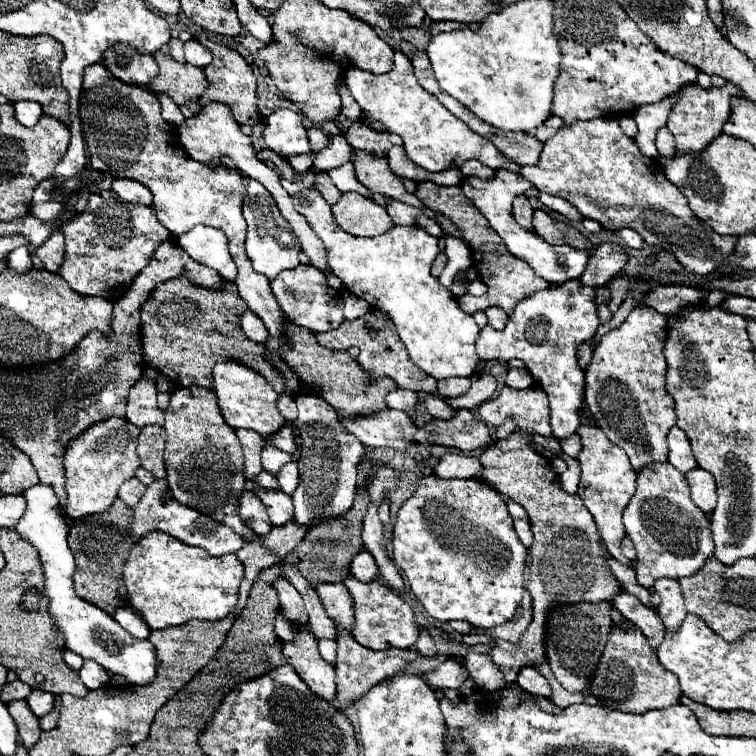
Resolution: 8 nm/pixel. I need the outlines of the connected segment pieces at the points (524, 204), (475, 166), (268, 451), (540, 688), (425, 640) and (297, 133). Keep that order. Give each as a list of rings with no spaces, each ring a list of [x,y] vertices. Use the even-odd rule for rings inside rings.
[[[517,196],[513,202],[513,216],[515,220],[523,226],[523,228],[531,228],[531,216],[533,216],[533,208],[527,200],[527,196]]]
[[[468,160],[467,162],[464,162],[460,170],[466,177],[475,176],[481,180],[489,180],[495,175],[495,170],[477,162],[476,160]]]
[[[265,446],[263,452],[261,452],[263,470],[269,472],[269,474],[273,474],[273,476],[277,476],[277,472],[279,472],[287,462],[291,462],[291,460],[293,460],[291,454],[287,454],[287,452],[283,452],[283,450],[277,450],[277,448],[273,448],[273,446]]]
[[[531,666],[521,668],[519,678],[517,678],[517,684],[525,692],[529,692],[529,694],[537,694],[537,696],[545,696],[545,698],[551,694],[551,688],[549,688],[547,680],[535,668],[531,668]]]
[[[419,626],[419,640],[417,640],[415,646],[417,646],[417,652],[423,654],[423,656],[435,656],[435,654],[437,654],[435,642],[433,642],[429,630],[423,628],[423,626]]]
[[[275,110],[265,120],[263,138],[265,146],[281,158],[311,152],[307,130],[301,122],[301,116],[293,110]]]

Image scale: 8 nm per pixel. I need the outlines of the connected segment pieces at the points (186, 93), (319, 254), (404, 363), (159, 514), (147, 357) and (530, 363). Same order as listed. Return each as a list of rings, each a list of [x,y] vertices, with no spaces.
[[[163,50],[155,52],[153,58],[161,70],[159,76],[149,84],[153,92],[165,92],[181,106],[185,102],[197,102],[199,96],[207,90],[207,76],[201,68],[187,62],[181,64]]]
[[[207,102],[195,116],[183,120],[183,124],[179,126],[179,142],[183,144],[185,152],[187,152],[193,160],[197,160],[197,162],[201,162],[201,164],[209,164],[209,162],[213,162],[213,160],[221,160],[221,158],[227,156],[227,158],[231,158],[231,160],[235,162],[235,166],[237,166],[245,176],[251,176],[253,180],[261,182],[261,184],[271,192],[271,196],[275,198],[275,202],[277,202],[277,206],[279,206],[283,218],[291,224],[295,236],[297,236],[299,242],[301,242],[301,248],[305,250],[305,254],[307,254],[309,260],[311,260],[311,266],[317,266],[319,270],[329,272],[329,270],[327,270],[327,262],[323,262],[323,242],[319,242],[319,238],[313,234],[311,226],[307,224],[307,220],[293,208],[291,196],[289,196],[289,194],[285,192],[285,188],[281,186],[279,176],[277,176],[267,164],[263,164],[261,160],[257,160],[255,150],[253,150],[253,144],[251,144],[251,136],[247,136],[247,134],[241,132],[239,124],[237,124],[235,118],[231,116],[229,106],[225,106],[225,104],[221,104],[221,102]]]
[[[369,312],[357,320],[351,320],[351,322],[343,322],[337,330],[317,334],[317,342],[323,344],[325,348],[331,348],[331,350],[347,350],[351,346],[357,346],[361,350],[357,362],[365,370],[369,370],[373,376],[391,376],[391,378],[395,378],[395,382],[401,388],[409,388],[409,390],[415,390],[421,394],[437,394],[437,380],[423,374],[423,370],[419,370],[411,362],[411,358],[407,358],[405,346],[403,346],[401,338],[397,336],[393,322],[381,320],[373,312]]]
[[[157,478],[147,486],[137,508],[133,508],[133,524],[131,524],[133,542],[137,542],[143,534],[147,534],[151,530],[161,530],[161,532],[167,532],[167,534],[183,540],[185,544],[205,548],[211,556],[233,554],[233,552],[243,548],[243,544],[245,544],[243,538],[239,538],[235,532],[231,532],[231,528],[195,512],[193,508],[179,504],[175,498],[165,498],[167,490],[169,490],[169,486],[167,486],[167,480],[163,480],[163,478]]]
[[[187,276],[171,278],[159,284],[139,310],[139,342],[143,362],[155,368],[161,376],[169,378],[175,386],[213,386],[213,366],[219,362],[239,362],[261,374],[279,394],[283,392],[283,376],[265,360],[265,346],[249,340],[241,326],[239,316],[247,304],[239,298],[231,284],[223,288],[195,286]]]
[[[567,280],[561,286],[549,286],[521,300],[503,330],[495,330],[487,324],[475,342],[475,350],[479,360],[523,360],[547,396],[575,396],[585,386],[575,348],[579,342],[591,338],[597,326],[595,288],[583,286],[579,280]]]

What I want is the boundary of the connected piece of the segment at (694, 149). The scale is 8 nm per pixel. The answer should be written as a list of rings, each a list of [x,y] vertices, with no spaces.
[[[727,82],[723,88],[713,86],[709,90],[701,88],[699,84],[683,88],[683,98],[673,106],[667,118],[667,128],[675,136],[677,154],[699,154],[721,134],[721,128],[731,112],[731,96],[743,96],[743,92],[731,82]]]

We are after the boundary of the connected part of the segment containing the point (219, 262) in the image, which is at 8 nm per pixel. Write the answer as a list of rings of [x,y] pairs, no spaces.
[[[195,226],[193,230],[177,236],[177,244],[195,262],[217,270],[227,282],[235,282],[237,266],[227,250],[227,238],[221,230],[209,226]]]

